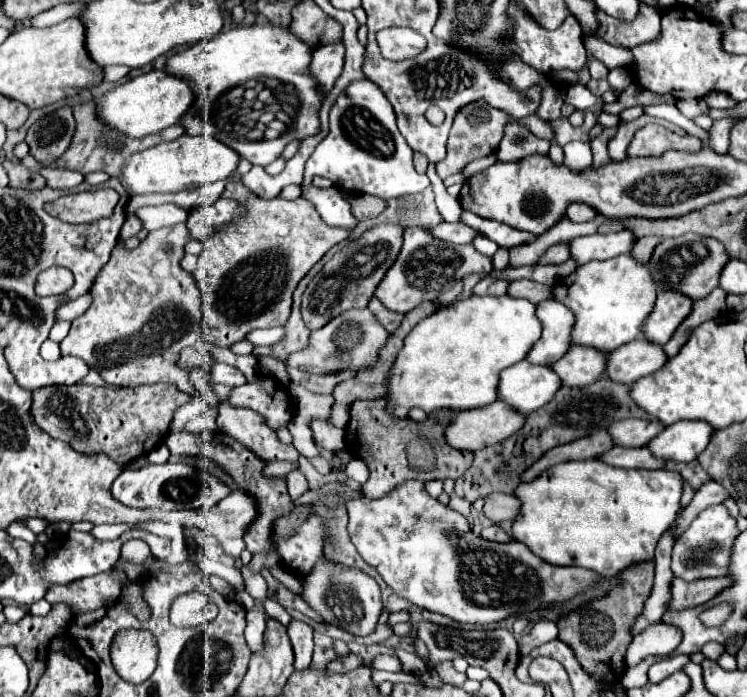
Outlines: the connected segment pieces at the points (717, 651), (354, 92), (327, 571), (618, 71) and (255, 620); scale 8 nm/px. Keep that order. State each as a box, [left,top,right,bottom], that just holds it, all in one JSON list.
[[701,642,725,661],[304,79,430,199],[300,557,382,635],[608,67,632,95],[246,611,266,651]]

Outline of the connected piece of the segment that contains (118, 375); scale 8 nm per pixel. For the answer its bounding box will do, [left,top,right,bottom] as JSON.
[60,223,204,395]

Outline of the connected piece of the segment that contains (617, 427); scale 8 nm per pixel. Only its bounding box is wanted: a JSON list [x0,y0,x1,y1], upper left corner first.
[608,419,664,447]

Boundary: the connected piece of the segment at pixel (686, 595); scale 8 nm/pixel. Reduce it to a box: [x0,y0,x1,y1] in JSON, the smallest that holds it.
[666,579,728,611]

